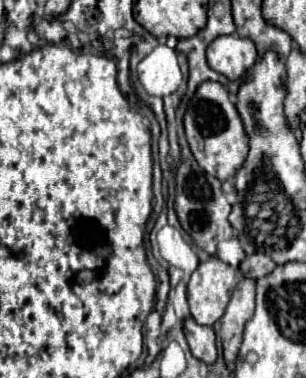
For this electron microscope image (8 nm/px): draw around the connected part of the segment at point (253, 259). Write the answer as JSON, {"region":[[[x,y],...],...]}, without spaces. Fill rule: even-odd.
{"region":[[[251,254],[241,262],[241,272],[245,272],[251,278],[263,278],[275,270],[275,262],[267,254]]]}

